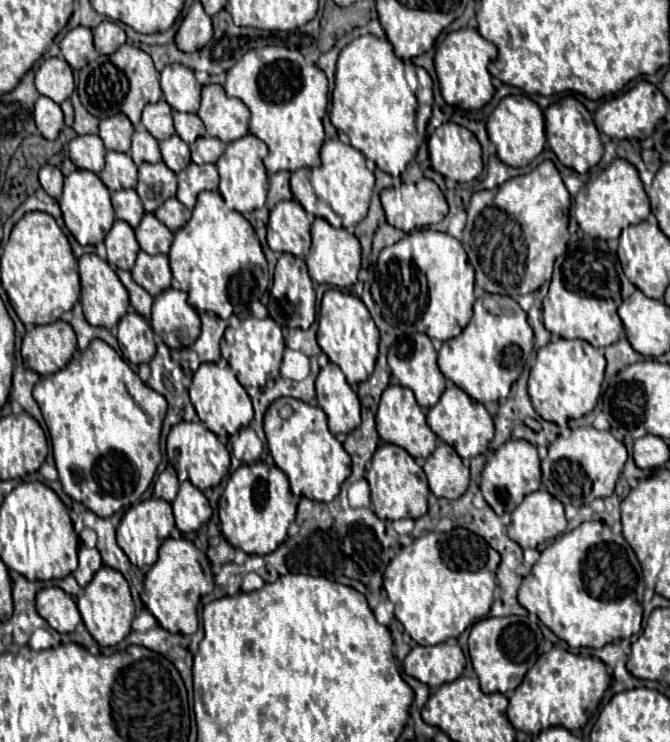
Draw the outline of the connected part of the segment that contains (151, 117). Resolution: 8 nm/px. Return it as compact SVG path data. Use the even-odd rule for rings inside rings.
M158 100L154 104L148 104L142 112L142 126L156 138L166 140L174 134L172 126L172 108L166 100Z

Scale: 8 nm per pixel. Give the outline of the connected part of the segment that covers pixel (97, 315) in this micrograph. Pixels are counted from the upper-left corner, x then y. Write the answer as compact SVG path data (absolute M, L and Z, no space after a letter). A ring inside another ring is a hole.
M84 254L78 260L78 268L80 268L80 284L82 284L82 294L80 294L80 302L84 308L84 316L92 326L104 326L108 330L112 330L118 320L128 312L128 290L124 288L124 284L120 282L120 278L116 276L114 268L98 258L96 254Z

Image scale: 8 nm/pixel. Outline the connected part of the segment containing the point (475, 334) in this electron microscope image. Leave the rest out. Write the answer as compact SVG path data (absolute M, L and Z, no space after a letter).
M482 294L474 302L474 316L460 336L446 340L438 352L442 374L462 388L476 402L486 404L506 396L510 386L522 374L522 368L532 352L534 332L526 320L526 312L510 296Z

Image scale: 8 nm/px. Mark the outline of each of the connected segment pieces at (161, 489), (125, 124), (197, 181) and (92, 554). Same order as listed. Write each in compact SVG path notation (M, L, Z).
M166 468L164 472L158 474L158 478L154 482L154 496L162 498L166 502L172 502L178 494L178 488L180 488L180 482L178 482L176 472L172 468Z
M114 114L110 118L100 120L100 138L104 140L106 150L130 152L130 138L134 126L124 114Z
M190 164L178 174L178 200L192 210L200 192L217 190L219 175L214 164Z
M80 546L78 550L78 568L74 572L74 578L78 580L80 586L86 586L92 576L96 574L96 570L102 568L102 558L100 552L96 548L88 548L88 546Z

